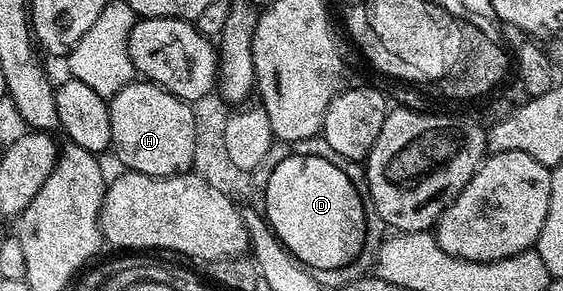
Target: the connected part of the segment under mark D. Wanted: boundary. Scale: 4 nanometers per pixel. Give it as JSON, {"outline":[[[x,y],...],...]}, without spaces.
{"outline":[[[320,156],[283,157],[274,166],[270,179],[266,182],[266,210],[264,217],[269,222],[275,237],[285,247],[287,253],[303,267],[311,271],[326,269],[340,271],[363,253],[366,241],[366,220],[362,198],[358,195],[352,180],[336,164],[321,159]]]}

